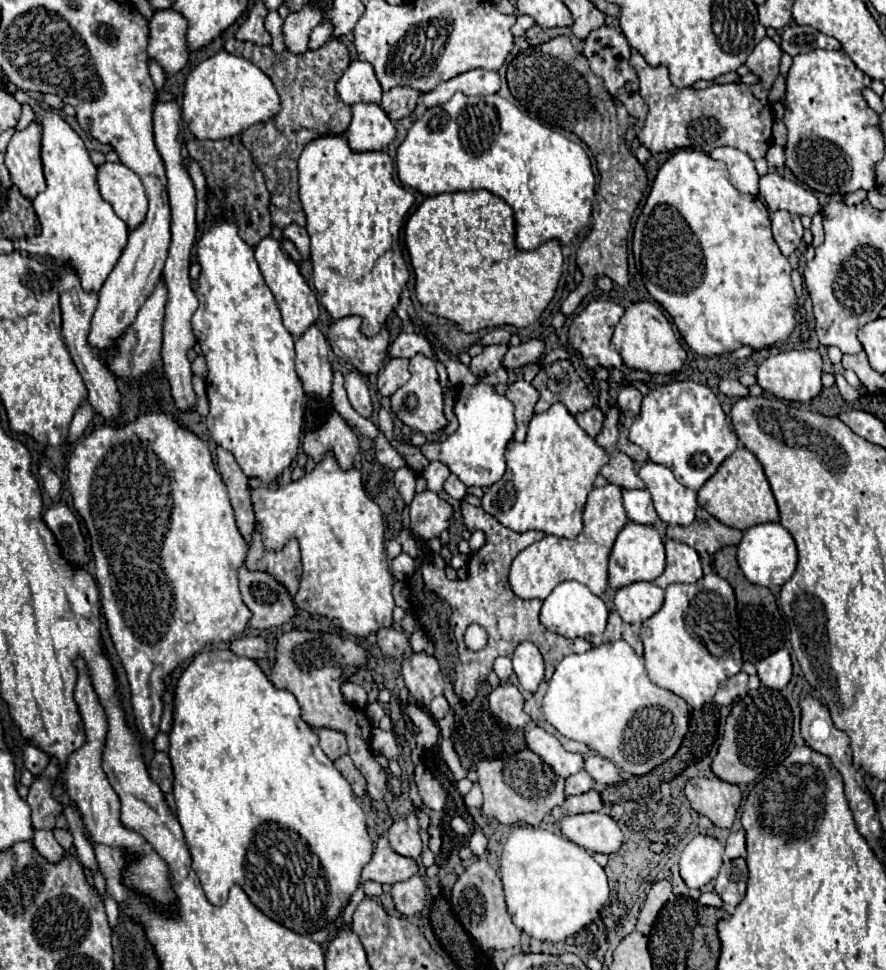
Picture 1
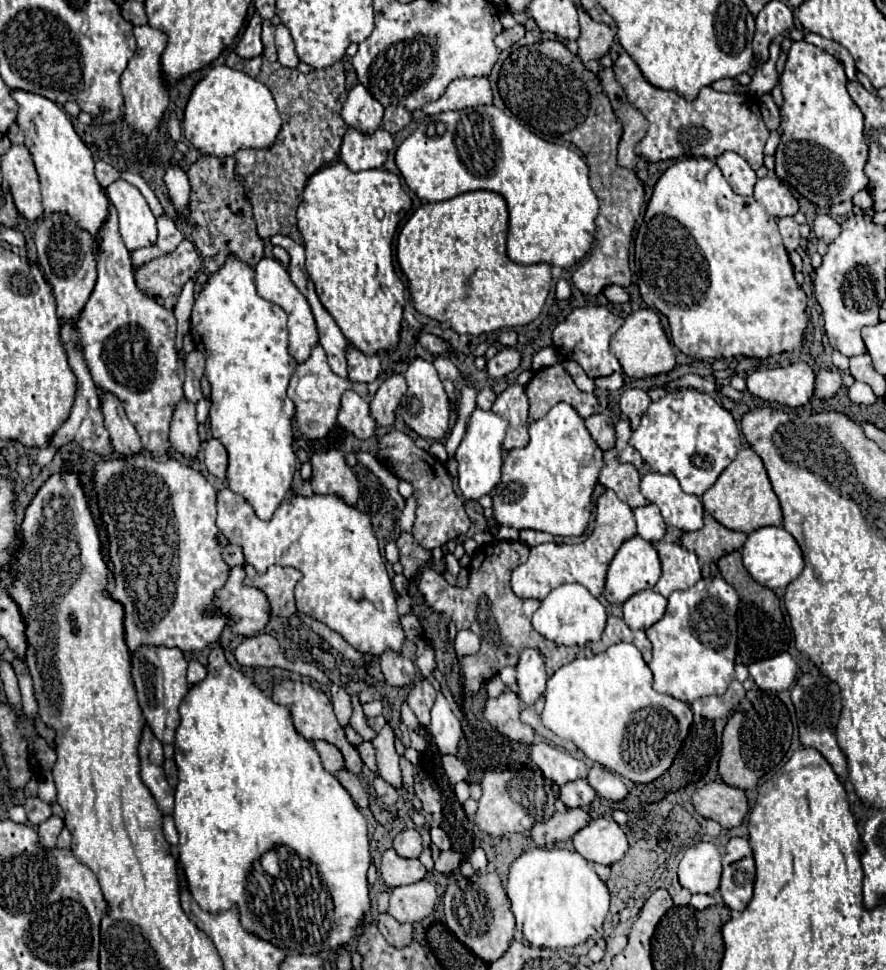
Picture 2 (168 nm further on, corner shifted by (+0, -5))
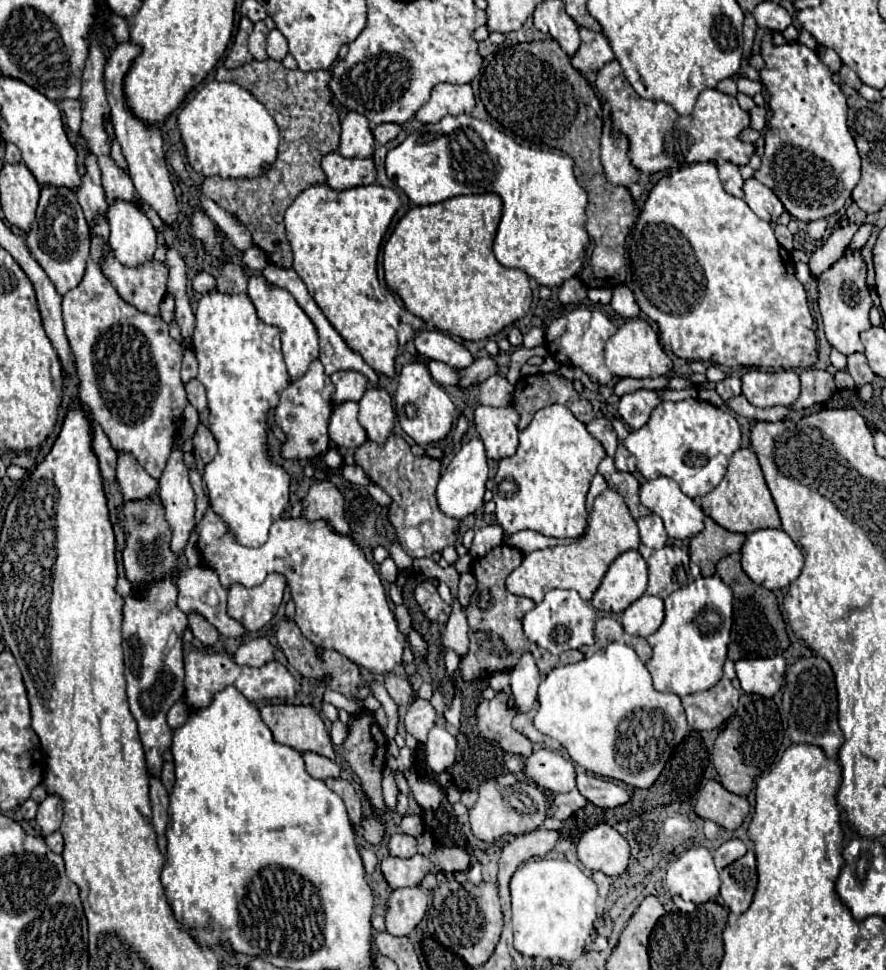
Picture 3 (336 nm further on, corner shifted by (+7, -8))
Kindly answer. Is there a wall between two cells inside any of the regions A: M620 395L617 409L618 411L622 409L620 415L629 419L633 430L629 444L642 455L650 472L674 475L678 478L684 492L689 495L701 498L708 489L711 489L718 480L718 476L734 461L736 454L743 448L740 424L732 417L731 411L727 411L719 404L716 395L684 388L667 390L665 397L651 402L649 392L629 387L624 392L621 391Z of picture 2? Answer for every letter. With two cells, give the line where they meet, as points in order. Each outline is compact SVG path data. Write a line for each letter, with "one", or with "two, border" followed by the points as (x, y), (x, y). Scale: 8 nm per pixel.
A: two, border (650, 401), (646, 410), (641, 415), (639, 425), (633, 430)

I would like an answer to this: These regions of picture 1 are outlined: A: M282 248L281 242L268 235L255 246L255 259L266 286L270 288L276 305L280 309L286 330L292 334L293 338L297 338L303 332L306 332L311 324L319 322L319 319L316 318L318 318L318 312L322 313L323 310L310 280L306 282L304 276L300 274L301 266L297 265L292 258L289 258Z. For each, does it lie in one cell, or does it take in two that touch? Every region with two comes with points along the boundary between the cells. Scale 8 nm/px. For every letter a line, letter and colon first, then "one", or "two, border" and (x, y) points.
A: one

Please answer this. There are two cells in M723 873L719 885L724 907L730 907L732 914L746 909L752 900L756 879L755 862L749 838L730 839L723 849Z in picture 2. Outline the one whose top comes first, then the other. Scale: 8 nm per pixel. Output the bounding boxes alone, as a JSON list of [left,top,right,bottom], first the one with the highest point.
[[723,836,753,864],[719,856,755,914]]

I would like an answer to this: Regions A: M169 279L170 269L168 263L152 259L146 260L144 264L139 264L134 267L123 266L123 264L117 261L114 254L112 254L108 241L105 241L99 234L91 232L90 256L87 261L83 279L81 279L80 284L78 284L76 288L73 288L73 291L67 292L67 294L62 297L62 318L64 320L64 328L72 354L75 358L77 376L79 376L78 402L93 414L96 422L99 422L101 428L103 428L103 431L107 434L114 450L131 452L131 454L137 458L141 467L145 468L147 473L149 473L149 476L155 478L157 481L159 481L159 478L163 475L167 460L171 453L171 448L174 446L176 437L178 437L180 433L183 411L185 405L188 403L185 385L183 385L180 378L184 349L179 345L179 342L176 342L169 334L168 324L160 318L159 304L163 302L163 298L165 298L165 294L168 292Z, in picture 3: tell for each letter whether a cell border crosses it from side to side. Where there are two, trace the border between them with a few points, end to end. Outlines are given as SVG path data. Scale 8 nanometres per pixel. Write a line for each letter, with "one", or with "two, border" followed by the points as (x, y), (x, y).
A: two, border (107, 245), (104, 247), (101, 268), (116, 291), (138, 309), (159, 316)

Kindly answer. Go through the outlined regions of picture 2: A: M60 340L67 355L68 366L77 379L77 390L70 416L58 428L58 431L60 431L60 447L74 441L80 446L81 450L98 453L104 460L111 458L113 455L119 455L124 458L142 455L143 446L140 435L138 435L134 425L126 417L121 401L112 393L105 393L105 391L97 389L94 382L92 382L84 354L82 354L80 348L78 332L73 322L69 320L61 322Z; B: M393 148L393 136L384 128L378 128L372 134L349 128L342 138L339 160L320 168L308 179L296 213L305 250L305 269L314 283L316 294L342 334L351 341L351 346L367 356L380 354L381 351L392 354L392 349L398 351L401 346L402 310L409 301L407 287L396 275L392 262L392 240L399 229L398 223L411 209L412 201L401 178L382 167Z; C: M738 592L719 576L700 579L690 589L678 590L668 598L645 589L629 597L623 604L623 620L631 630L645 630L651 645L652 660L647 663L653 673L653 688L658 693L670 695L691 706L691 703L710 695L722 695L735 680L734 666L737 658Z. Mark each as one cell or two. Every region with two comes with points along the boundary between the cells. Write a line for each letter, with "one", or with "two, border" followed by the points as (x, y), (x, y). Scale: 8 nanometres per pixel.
A: two, border (97, 389), (103, 423), (108, 431), (111, 445), (116, 454)
B: two, border (339, 160), (353, 171), (382, 168)
C: two, border (667, 598), (663, 615), (645, 630)

